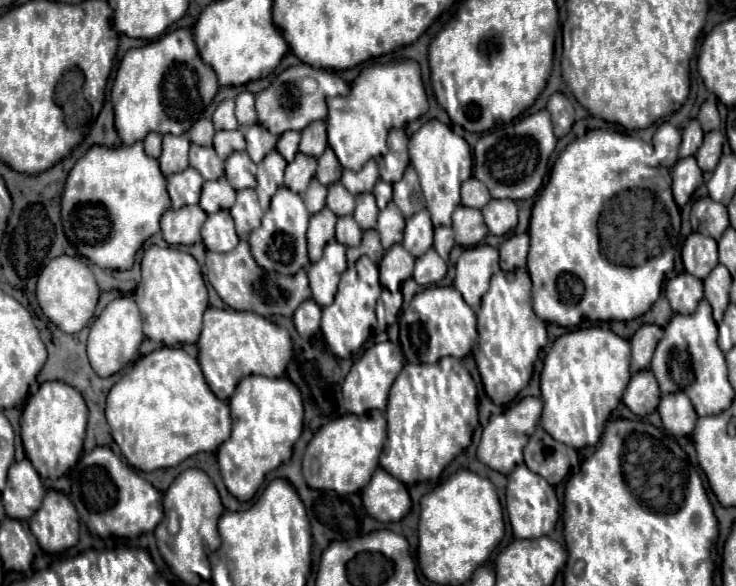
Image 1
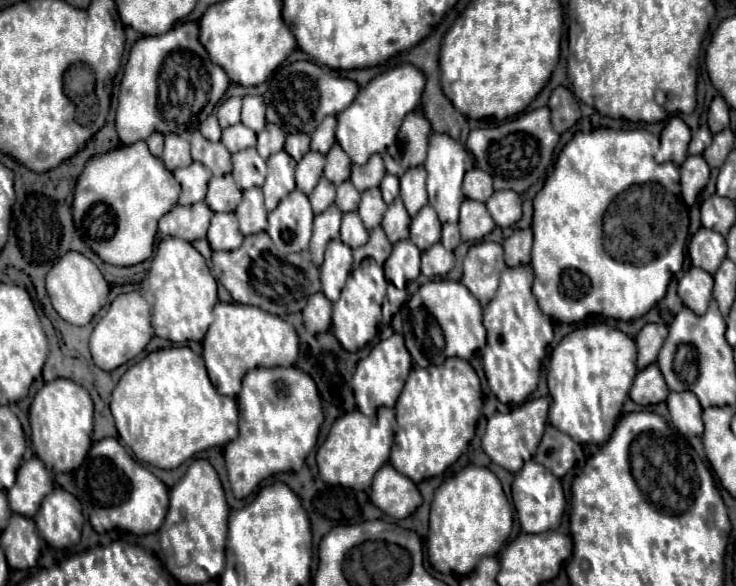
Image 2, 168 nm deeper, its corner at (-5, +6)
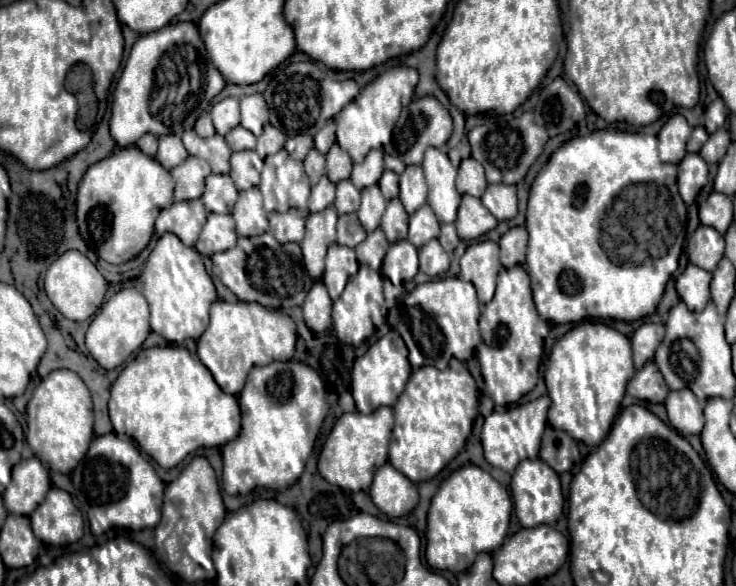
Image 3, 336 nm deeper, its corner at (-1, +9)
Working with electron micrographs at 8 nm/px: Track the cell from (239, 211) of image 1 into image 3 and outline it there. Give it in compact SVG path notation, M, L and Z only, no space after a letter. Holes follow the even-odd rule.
M259 188L239 192L239 200L233 208L233 218L239 236L259 236L267 230L267 212L263 210L263 196Z

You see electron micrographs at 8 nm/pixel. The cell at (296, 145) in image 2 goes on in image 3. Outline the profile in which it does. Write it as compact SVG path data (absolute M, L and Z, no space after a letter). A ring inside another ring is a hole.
M305 134L289 138L287 144L285 144L285 150L287 150L293 158L297 158L297 160L303 160L311 148L313 148L313 138L311 138L311 136L305 136Z

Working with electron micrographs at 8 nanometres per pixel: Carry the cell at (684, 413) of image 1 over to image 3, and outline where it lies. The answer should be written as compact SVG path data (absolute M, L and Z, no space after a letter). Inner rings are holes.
M689 388L669 392L665 400L668 422L681 436L701 434L703 408Z

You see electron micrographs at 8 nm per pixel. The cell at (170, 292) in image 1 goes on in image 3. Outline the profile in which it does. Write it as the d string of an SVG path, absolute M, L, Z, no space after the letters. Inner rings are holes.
M163 234L145 262L143 296L151 310L151 330L169 342L183 342L187 338L197 340L209 324L209 306L217 300L213 280L207 274L199 252L181 244L173 234Z

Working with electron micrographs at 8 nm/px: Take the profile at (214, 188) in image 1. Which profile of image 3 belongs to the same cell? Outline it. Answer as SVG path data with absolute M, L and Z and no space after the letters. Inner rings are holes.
M211 174L205 182L205 192L201 196L207 212L231 214L237 202L237 188L229 174Z

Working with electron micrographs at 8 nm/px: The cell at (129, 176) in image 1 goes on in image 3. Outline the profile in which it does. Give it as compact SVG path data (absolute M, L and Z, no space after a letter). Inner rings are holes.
M137 146L117 148L111 156L99 160L97 164L89 166L85 172L79 190L77 190L77 224L79 234L87 242L87 246L105 262L109 264L123 264L133 260L151 240L153 224L161 208L169 208L173 204L173 178L169 170L161 168L155 158L145 156Z

